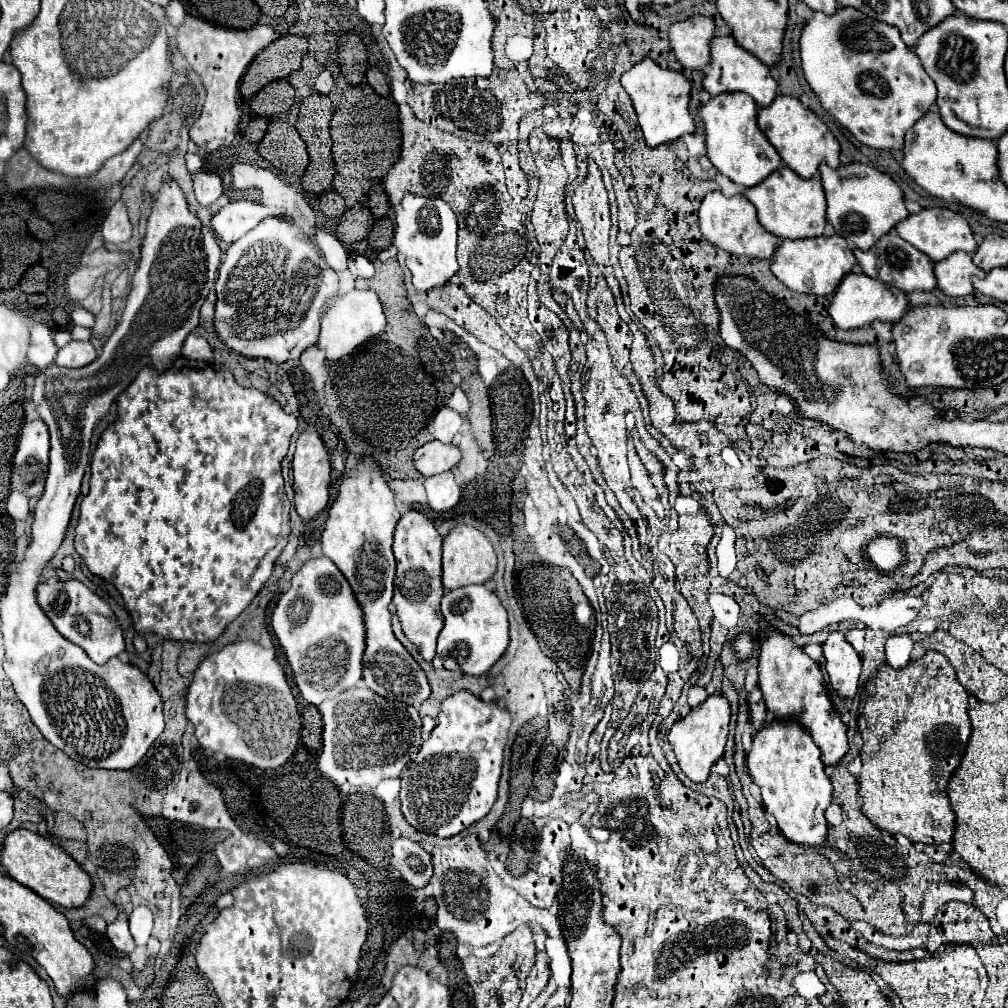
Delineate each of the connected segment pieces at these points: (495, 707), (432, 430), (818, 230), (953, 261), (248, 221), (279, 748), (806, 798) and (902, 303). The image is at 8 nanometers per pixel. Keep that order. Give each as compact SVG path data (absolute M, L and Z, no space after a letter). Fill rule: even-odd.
M469 690L445 698L437 726L401 778L401 810L407 822L419 832L449 838L481 820L497 800L509 726L511 714L495 700L485 702Z
M441 408L435 414L433 422L429 424L429 434L439 442L451 442L451 438L459 432L461 426L463 426L463 416L459 416L451 408Z
M781 166L757 186L745 190L743 196L749 198L749 202L757 208L757 218L761 226L783 240L811 238L823 234L827 220L825 220L825 194L819 176L803 180L801 176L795 176L795 172L791 172L787 166Z
M959 250L953 252L951 256L947 256L945 260L935 262L933 266L935 278L937 278L937 288L941 292L945 292L947 296L967 296L973 292L971 286L971 276L985 276L985 272L981 268L977 268L971 262L971 254Z
M241 200L241 202L233 202L221 208L213 216L211 228L221 240L231 244L239 240L241 236L245 236L255 224L259 224L263 216L269 216L269 214L273 214L273 208L261 206L249 200Z
M241 640L207 656L195 670L193 682L187 688L185 714L195 726L195 736L201 748L222 752L227 758L257 764L257 768L279 768L295 752L299 744L301 718L285 680L283 668L277 666L275 650L267 650L253 640Z
M771 720L755 736L747 752L747 770L761 788L765 810L777 820L781 834L795 844L821 846L827 836L825 808L831 804L831 780L811 734L795 720Z
M849 272L843 276L843 280L839 282L831 304L829 304L829 316L833 318L833 322L843 328L861 328L871 324L873 320L881 320L881 322L897 322L909 308L907 296L903 290L891 286L891 284L883 284L875 278L869 278L865 274L855 274Z

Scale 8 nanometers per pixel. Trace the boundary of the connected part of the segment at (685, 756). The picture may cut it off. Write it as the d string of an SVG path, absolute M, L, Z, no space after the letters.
M709 696L703 704L693 708L685 718L673 724L669 732L669 742L673 746L677 764L681 766L683 774L691 782L703 784L709 776L711 766L723 756L725 742L727 742L727 730L729 730L729 718L731 718L729 702L723 696Z

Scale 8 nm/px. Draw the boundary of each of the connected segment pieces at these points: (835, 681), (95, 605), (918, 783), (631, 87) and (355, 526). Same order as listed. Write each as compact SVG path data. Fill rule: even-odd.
M829 632L823 644L825 670L833 688L841 698L853 698L861 674L861 658L855 648L845 640L843 632Z
M59 580L59 582L41 582L37 588L37 602L41 610L49 616L53 626L73 644L81 646L89 658L97 664L105 664L109 658L125 650L125 640L121 626L109 608L109 604L91 592L79 580Z
M927 652L925 656L911 660L901 670L883 664L877 670L875 678L867 680L863 696L865 698L861 718L865 720L865 730L861 730L863 746L859 752L863 760L863 770L859 774L859 796L863 798L863 814L877 828L891 834L903 834L911 842L951 842L955 816L949 806L945 786L967 748L971 722L967 716L967 690L959 684L947 656L943 656L941 652Z
M643 58L641 62L637 62L631 70L627 70L621 76L621 84L633 100L633 108L637 112L639 126L641 126L641 130L645 134L645 142L649 146L669 144L671 140L695 130L693 116L687 110L691 84L683 74L679 74L675 70L667 70L667 68L661 70L651 58Z
M365 458L357 464L357 474L341 482L339 496L329 508L321 544L323 554L341 568L343 576L351 584L359 606L363 608L363 622L367 628L367 648L363 652L365 686L383 698L419 706L429 698L431 690L419 664L395 638L389 612L395 578L395 558L391 542L397 522L399 512L393 502L393 492L383 480L379 466L371 458Z

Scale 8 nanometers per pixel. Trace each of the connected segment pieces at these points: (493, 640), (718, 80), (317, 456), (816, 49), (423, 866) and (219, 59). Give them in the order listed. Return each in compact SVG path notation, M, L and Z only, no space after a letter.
M481 584L445 592L441 598L441 612L445 616L445 626L437 640L437 656L443 658L443 666L447 670L461 670L471 676L487 672L509 644L507 612L495 592Z
M713 36L713 40L711 40L711 62L709 62L709 70L705 72L705 78L703 78L703 88L711 96L721 94L721 92L739 90L739 92L749 94L759 106L769 106L777 94L777 80L771 76L769 66L759 62L753 54L749 54L741 46L737 46L733 36Z
M303 432L297 438L295 456L293 456L293 490L295 490L295 510L303 520L315 518L329 504L329 480L331 464L329 454L317 432Z
M839 8L833 16L813 12L813 18L801 28L799 48L803 76L821 106L865 146L879 150L903 148L905 132L933 106L937 98L935 82L923 70L917 54L903 44L899 30L879 20L871 20L857 8Z
M397 838L393 840L393 858L391 864L401 872L403 880L413 888L423 888L431 874L431 854L421 848L419 842L413 842L409 838Z
M185 16L185 22L177 28L177 48L181 56L187 60L187 64L195 70L195 74L201 78L205 86L205 104L201 110L201 116L191 126L191 140L197 146L203 146L205 142L213 138L227 138L233 136L239 124L239 80L245 74L245 70L235 70L235 66L249 66L253 58L267 48L271 42L275 42L275 30L267 24L257 24L247 30L225 30L219 26L213 26L209 22L203 22L193 16Z

